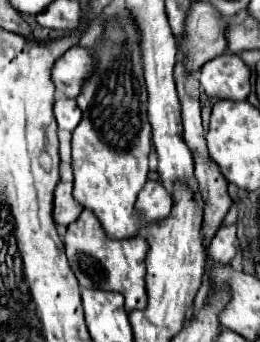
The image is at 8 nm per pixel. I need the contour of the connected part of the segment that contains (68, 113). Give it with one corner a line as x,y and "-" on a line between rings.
57,99
53,105
53,113
59,129
73,131
81,121
81,109
77,107
75,99

